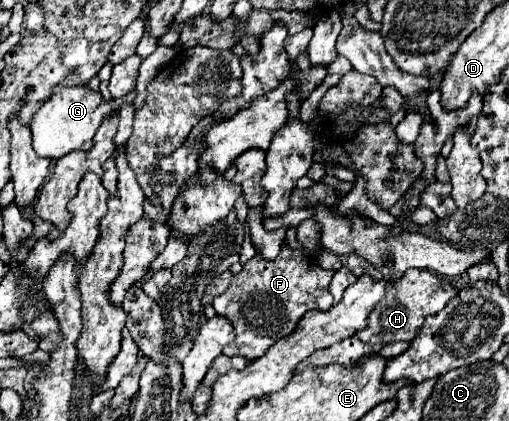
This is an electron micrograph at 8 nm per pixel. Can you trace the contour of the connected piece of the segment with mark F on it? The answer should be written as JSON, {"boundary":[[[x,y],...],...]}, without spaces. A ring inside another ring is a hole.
{"boundary":[[[282,244],[276,260],[268,262],[256,254],[244,264],[242,272],[232,278],[228,290],[212,302],[216,314],[224,316],[236,332],[234,342],[224,348],[224,354],[242,356],[252,362],[264,356],[266,350],[280,338],[288,336],[308,310],[328,310],[334,304],[328,290],[332,274],[334,272],[324,270],[318,264],[310,264],[308,256],[302,256],[286,244]]]}

